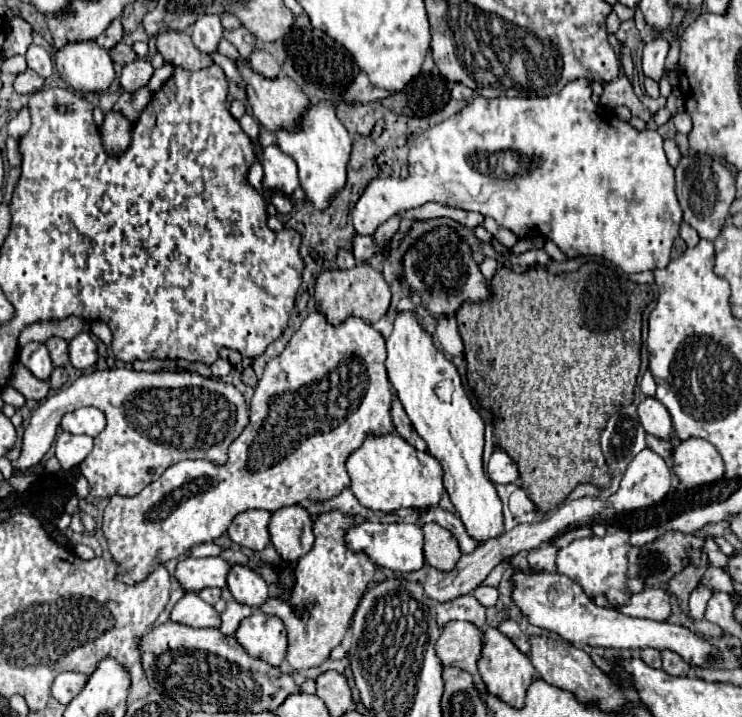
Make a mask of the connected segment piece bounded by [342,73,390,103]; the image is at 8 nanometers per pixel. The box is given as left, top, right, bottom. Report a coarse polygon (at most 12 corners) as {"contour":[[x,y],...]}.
{"contour":[[360,73],[342,97],[356,103],[380,101],[390,91]]}

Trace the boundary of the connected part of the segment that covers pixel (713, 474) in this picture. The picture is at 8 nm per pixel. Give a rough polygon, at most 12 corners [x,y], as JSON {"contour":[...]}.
{"contour":[[706,439],[674,447],[688,489],[720,481],[724,461]]}

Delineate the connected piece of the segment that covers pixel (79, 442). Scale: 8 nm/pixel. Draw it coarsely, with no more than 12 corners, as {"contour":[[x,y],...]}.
{"contour":[[60,433],[56,457],[66,471],[92,451],[90,435]]}

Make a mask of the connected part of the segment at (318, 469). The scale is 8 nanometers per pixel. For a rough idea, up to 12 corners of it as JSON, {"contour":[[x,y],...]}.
{"contour":[[310,313],[224,465],[108,499],[116,579],[324,501],[394,431],[384,339]]}

